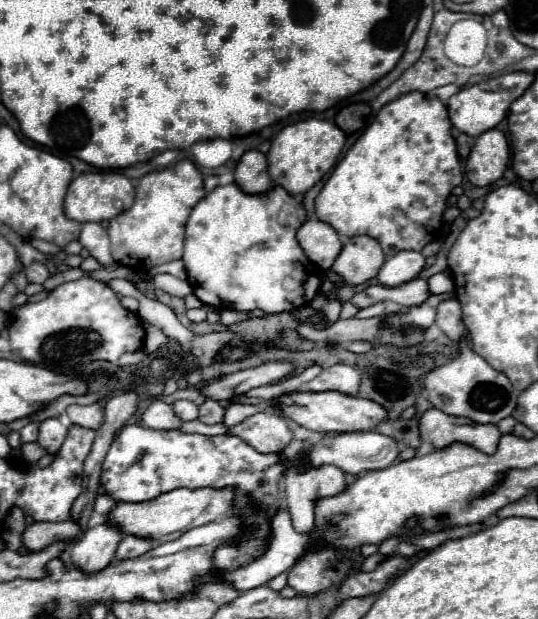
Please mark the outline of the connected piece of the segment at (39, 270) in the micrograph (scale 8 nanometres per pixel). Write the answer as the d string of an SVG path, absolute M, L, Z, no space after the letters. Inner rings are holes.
M34 261L32 265L26 267L26 277L28 277L30 283L40 283L42 285L50 277L50 273L48 273L48 267L44 263Z

